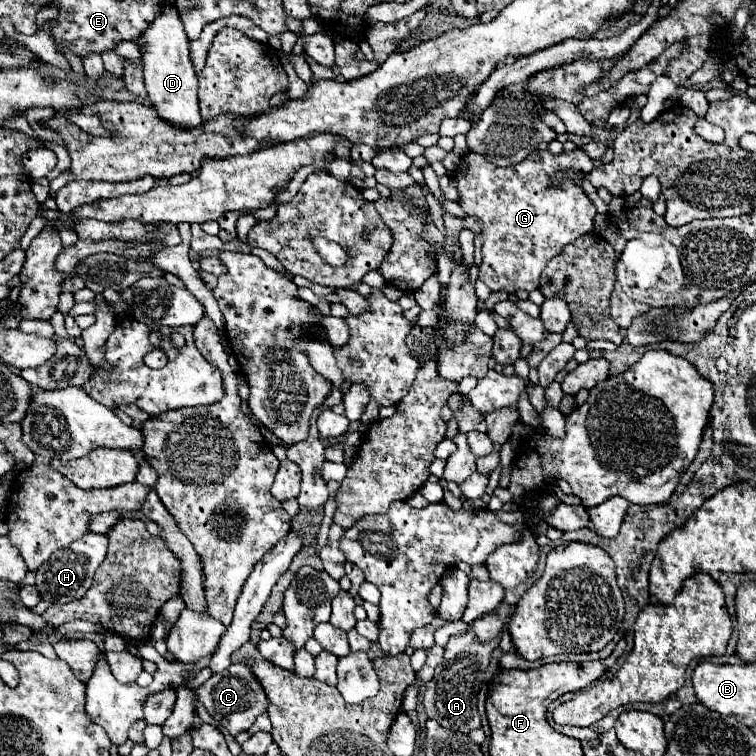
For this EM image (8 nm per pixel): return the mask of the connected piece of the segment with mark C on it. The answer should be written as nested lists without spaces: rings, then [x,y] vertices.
[[[245,662],[231,664],[229,670],[225,670],[223,674],[213,674],[203,686],[197,688],[197,696],[199,696],[199,702],[207,708],[207,712],[217,716],[217,720],[221,720],[225,724],[225,728],[229,730],[231,736],[247,730],[255,722],[255,718],[259,714],[263,714],[269,706],[269,698],[263,690],[261,682],[253,674],[251,666],[247,666]]]

